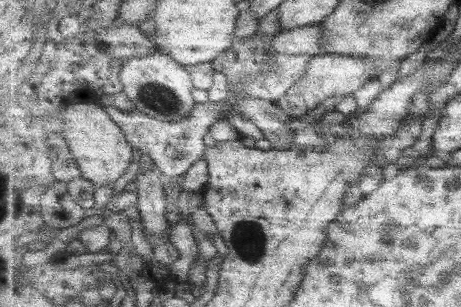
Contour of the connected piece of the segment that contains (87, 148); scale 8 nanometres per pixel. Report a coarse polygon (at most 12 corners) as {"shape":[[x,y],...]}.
{"shape":[[67,106],[64,134],[83,177],[123,178],[136,148],[104,106]]}

